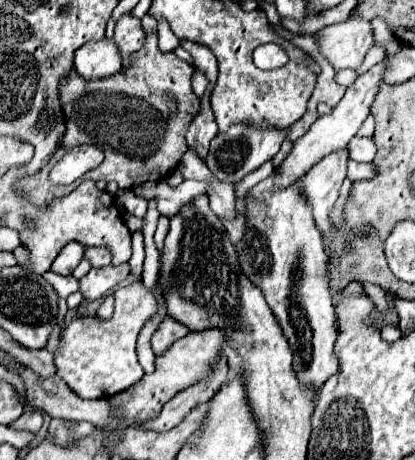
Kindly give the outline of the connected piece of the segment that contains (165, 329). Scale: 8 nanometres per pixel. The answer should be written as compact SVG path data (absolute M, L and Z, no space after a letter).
M167 315L167 317L161 321L161 325L157 327L157 331L153 333L153 337L151 337L153 353L155 353L155 355L161 355L173 341L185 337L187 333L189 333L187 325L183 325L183 323L179 323L177 319L173 319L173 317Z

